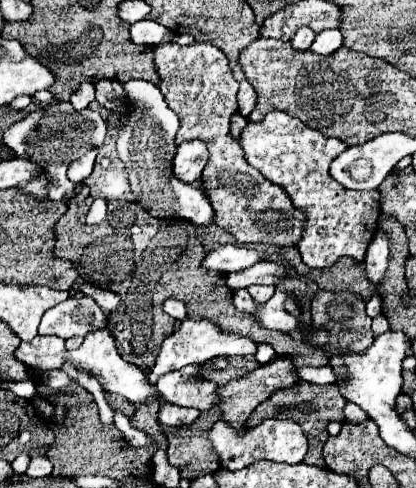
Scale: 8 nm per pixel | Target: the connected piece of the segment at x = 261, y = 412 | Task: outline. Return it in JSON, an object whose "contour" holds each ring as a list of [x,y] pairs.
{"contour":[[[298,382],[292,388],[284,388],[284,390],[274,392],[266,402],[258,404],[258,408],[246,420],[246,424],[254,426],[254,424],[260,424],[266,418],[290,418],[290,420],[298,422],[302,426],[306,438],[308,438],[308,454],[304,458],[304,462],[322,468],[322,466],[326,466],[324,460],[322,460],[322,446],[324,446],[326,438],[328,438],[326,426],[332,420],[342,422],[344,420],[344,412],[342,410],[344,410],[344,398],[338,392],[336,384],[320,386],[320,384],[310,384],[310,382]]]}

